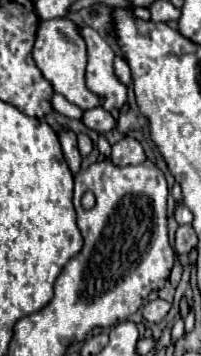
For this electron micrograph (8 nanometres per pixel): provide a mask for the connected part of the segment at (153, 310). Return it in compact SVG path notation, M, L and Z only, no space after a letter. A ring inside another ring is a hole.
M158 298L158 300L148 302L148 304L142 308L142 314L144 314L144 318L146 318L148 322L162 322L162 320L166 318L168 310L170 310L170 302Z

